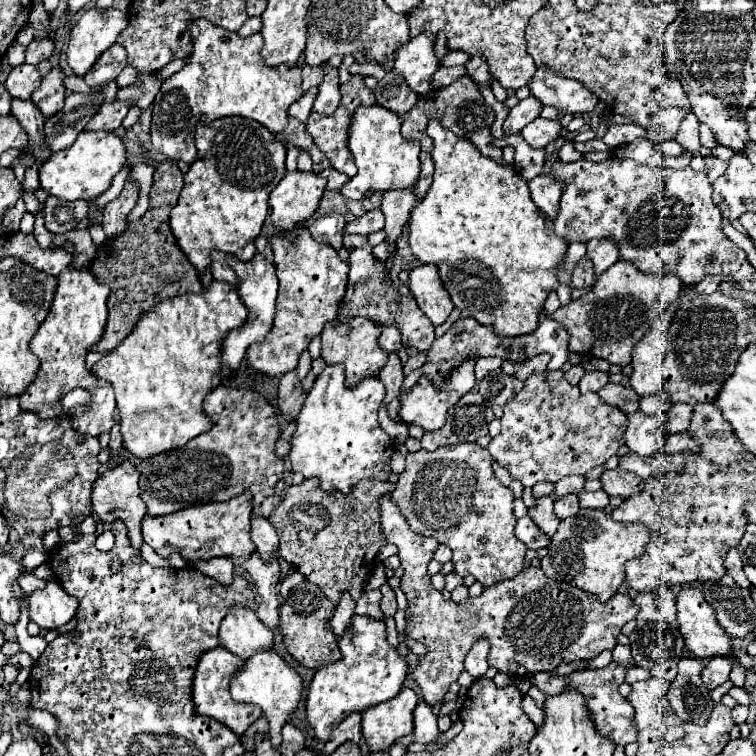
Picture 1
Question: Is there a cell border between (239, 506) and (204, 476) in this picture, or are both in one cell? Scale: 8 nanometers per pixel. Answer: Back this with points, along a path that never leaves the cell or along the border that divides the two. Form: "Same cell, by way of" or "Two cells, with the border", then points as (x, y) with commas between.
Two cells, with the border (147, 514), (159, 517), (196, 505), (229, 501), (238, 495), (242, 496), (242, 493), (245, 492), (251, 493), (253, 508)

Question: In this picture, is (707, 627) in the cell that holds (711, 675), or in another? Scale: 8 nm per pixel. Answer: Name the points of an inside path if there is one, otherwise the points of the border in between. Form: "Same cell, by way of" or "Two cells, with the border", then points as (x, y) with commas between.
Two cells, with the border (710, 658), (730, 658), (731, 660), (733, 660), (734, 665)

